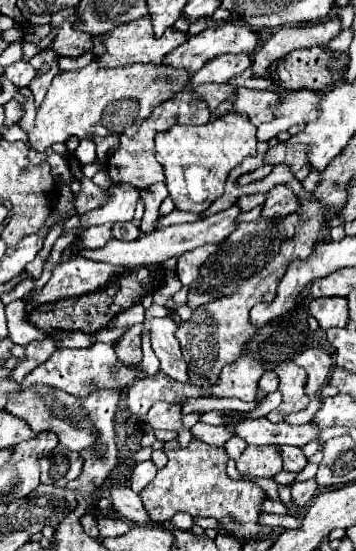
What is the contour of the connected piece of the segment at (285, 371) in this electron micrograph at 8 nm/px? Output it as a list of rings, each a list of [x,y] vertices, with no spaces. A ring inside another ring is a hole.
[[[286,362],[286,364],[278,364],[274,368],[276,376],[280,378],[280,392],[282,392],[282,404],[272,410],[266,418],[270,422],[282,422],[288,414],[304,410],[310,402],[310,398],[304,392],[304,384],[306,384],[306,370],[296,366],[294,362]]]

